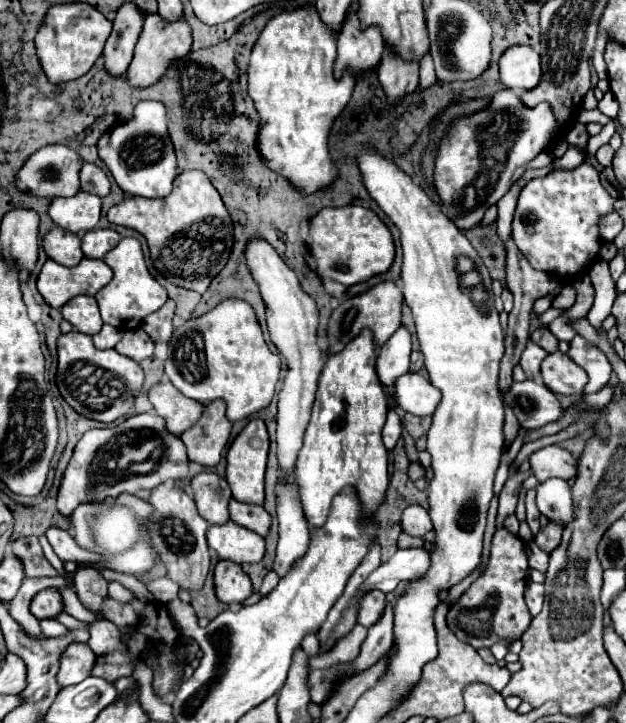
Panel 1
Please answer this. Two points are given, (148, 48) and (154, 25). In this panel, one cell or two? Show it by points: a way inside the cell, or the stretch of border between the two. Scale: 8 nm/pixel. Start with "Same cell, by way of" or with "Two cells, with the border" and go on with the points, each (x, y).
Same cell, by way of (148, 37)

